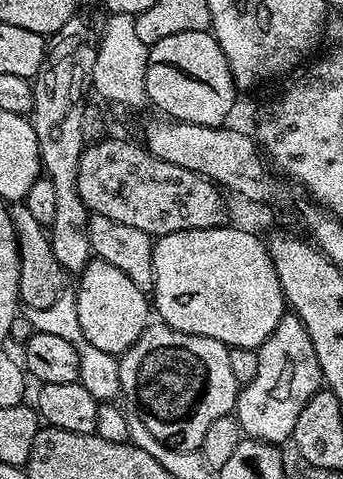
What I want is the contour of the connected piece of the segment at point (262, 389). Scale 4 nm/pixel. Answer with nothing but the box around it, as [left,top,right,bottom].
[233,313,324,445]

